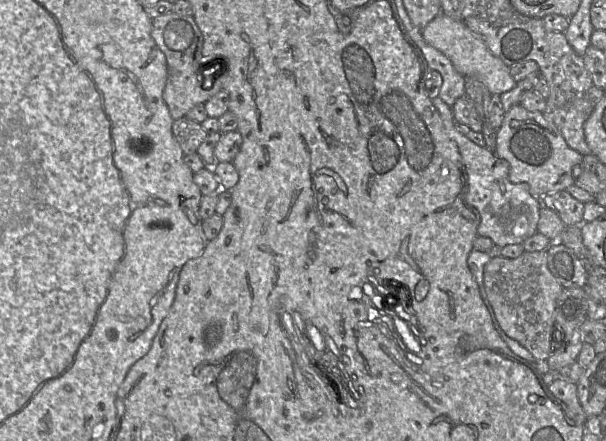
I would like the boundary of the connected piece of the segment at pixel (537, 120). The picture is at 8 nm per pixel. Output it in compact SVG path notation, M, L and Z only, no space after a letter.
M520 104L505 112L497 131L494 153L509 163L509 180L528 184L529 193L538 199L574 185L573 169L576 165L581 166L583 160L583 155L567 145L559 130L546 120L543 113L530 112Z

